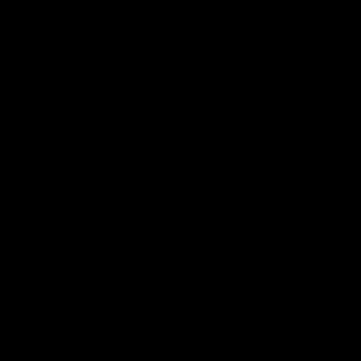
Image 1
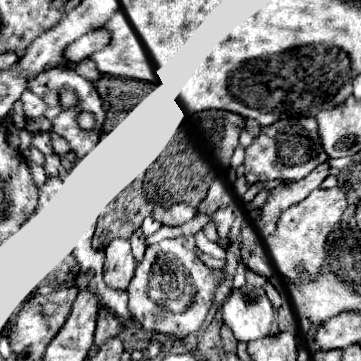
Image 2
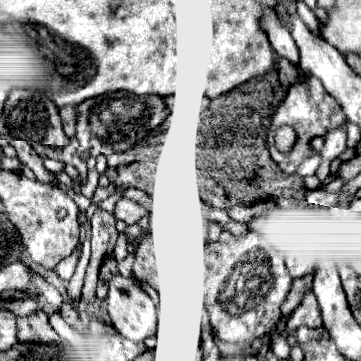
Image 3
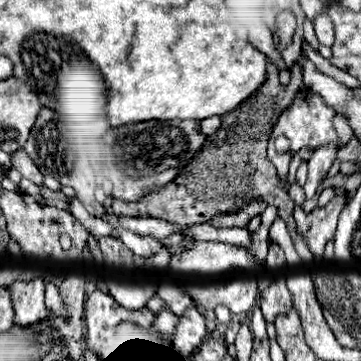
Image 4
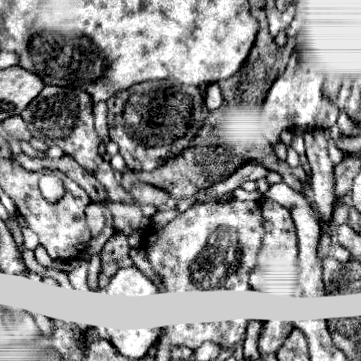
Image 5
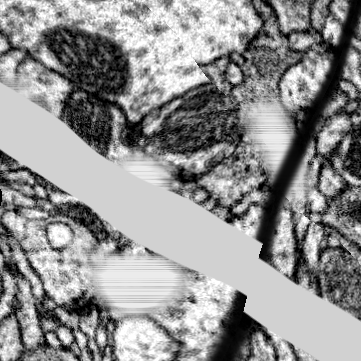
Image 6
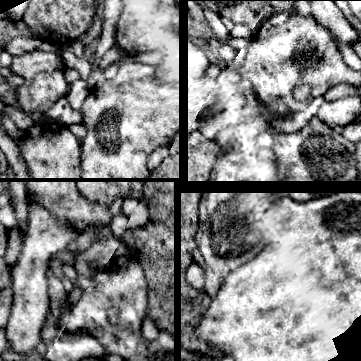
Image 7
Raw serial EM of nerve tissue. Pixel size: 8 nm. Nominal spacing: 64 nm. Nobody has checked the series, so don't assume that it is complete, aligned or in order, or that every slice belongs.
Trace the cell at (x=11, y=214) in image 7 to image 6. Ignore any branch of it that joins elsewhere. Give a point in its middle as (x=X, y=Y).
(x=316, y=202)

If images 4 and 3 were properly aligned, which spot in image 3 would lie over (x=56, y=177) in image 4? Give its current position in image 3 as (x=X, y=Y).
(x=49, y=154)

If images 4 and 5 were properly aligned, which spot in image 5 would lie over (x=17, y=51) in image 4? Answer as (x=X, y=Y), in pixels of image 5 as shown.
(x=28, y=48)

